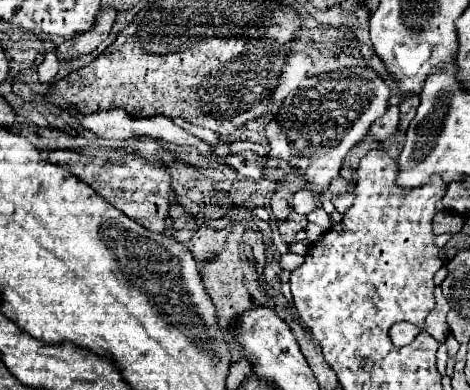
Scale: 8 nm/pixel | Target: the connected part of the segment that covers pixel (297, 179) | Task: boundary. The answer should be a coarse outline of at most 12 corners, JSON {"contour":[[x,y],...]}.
{"contour":[[290,171],[290,177],[278,183],[270,197],[270,211],[276,221],[290,215],[290,199],[304,189],[302,175]]}

